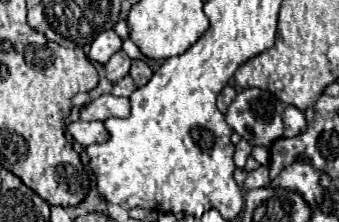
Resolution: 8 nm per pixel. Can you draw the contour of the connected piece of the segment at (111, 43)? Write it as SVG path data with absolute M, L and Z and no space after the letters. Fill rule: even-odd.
M110 29L110 31L104 31L100 33L94 41L92 41L92 49L88 53L88 57L92 61L98 61L98 63L106 63L116 51L122 49L122 39Z

